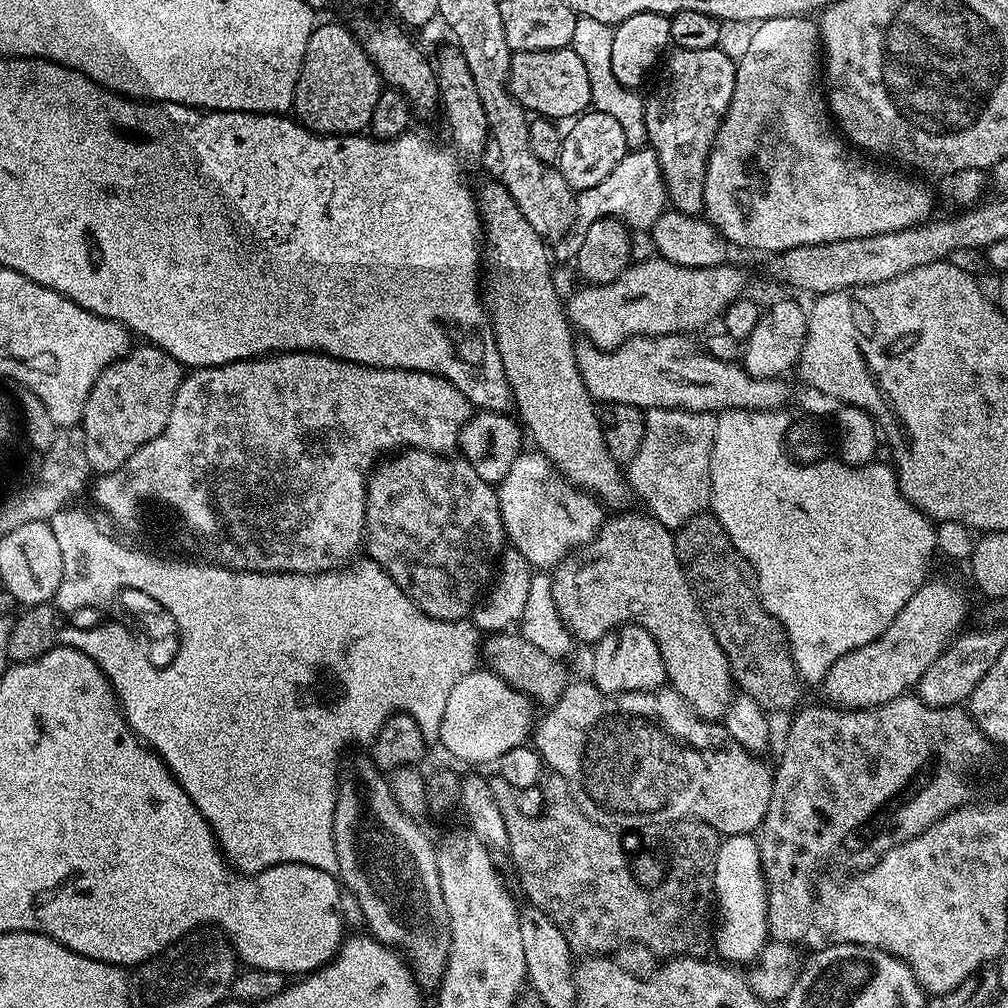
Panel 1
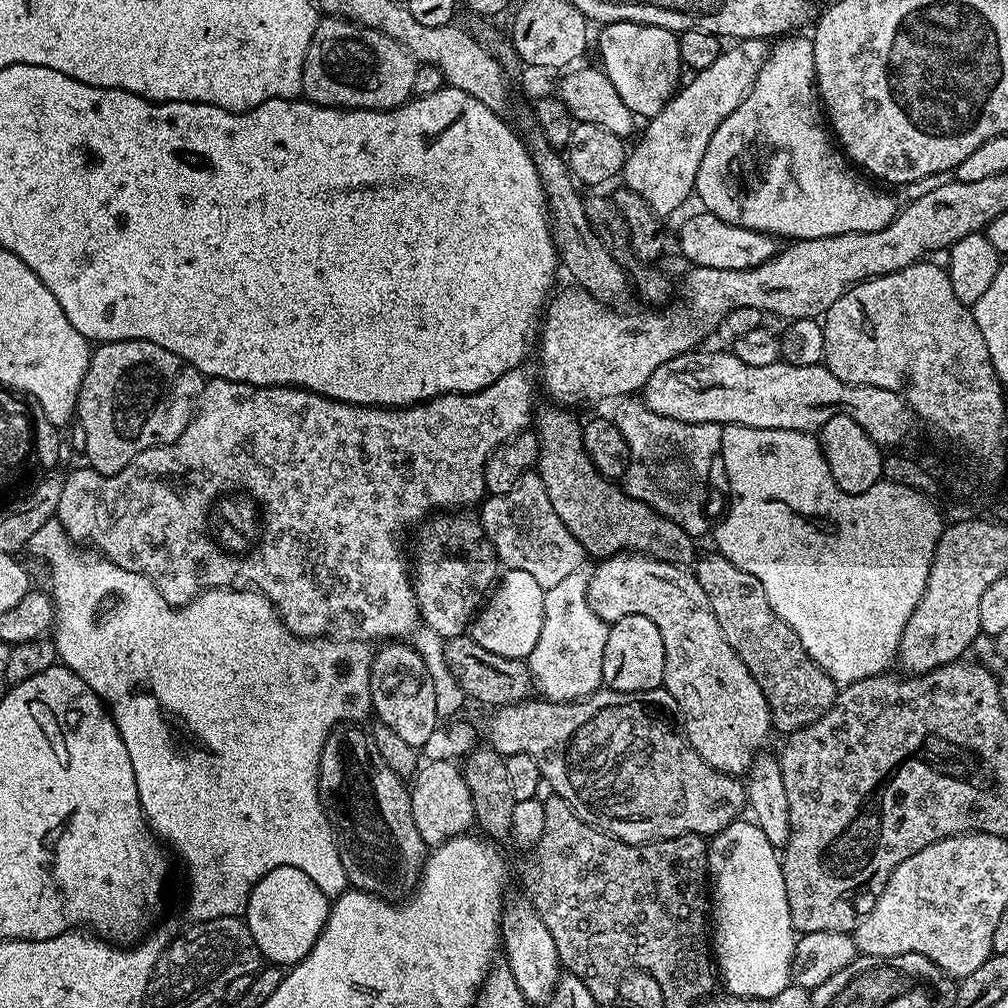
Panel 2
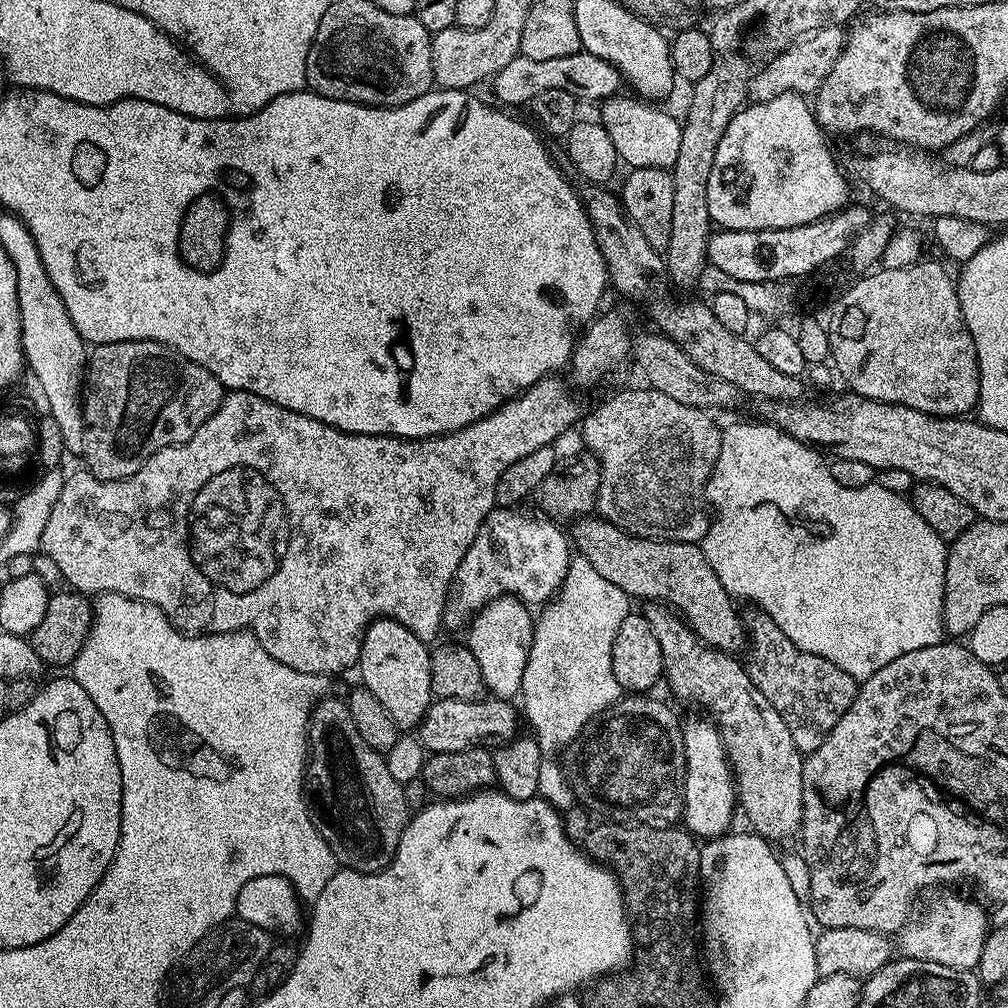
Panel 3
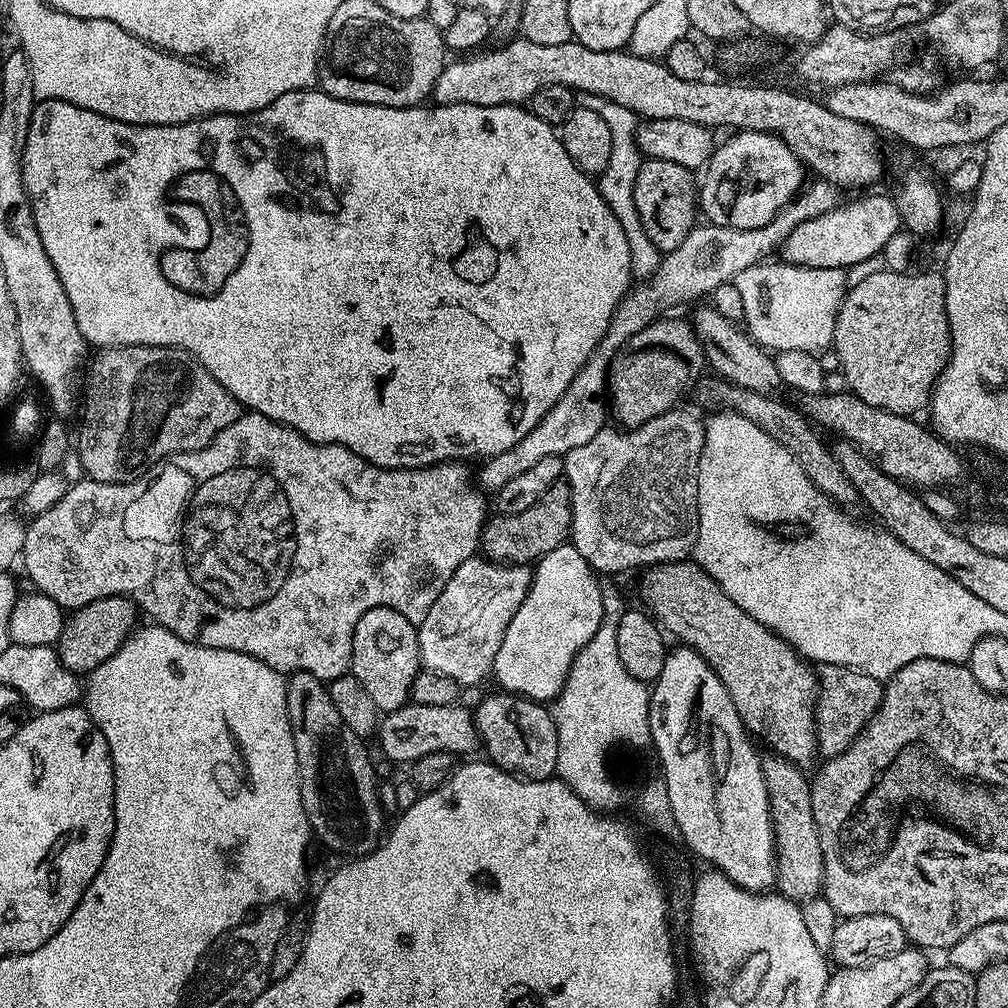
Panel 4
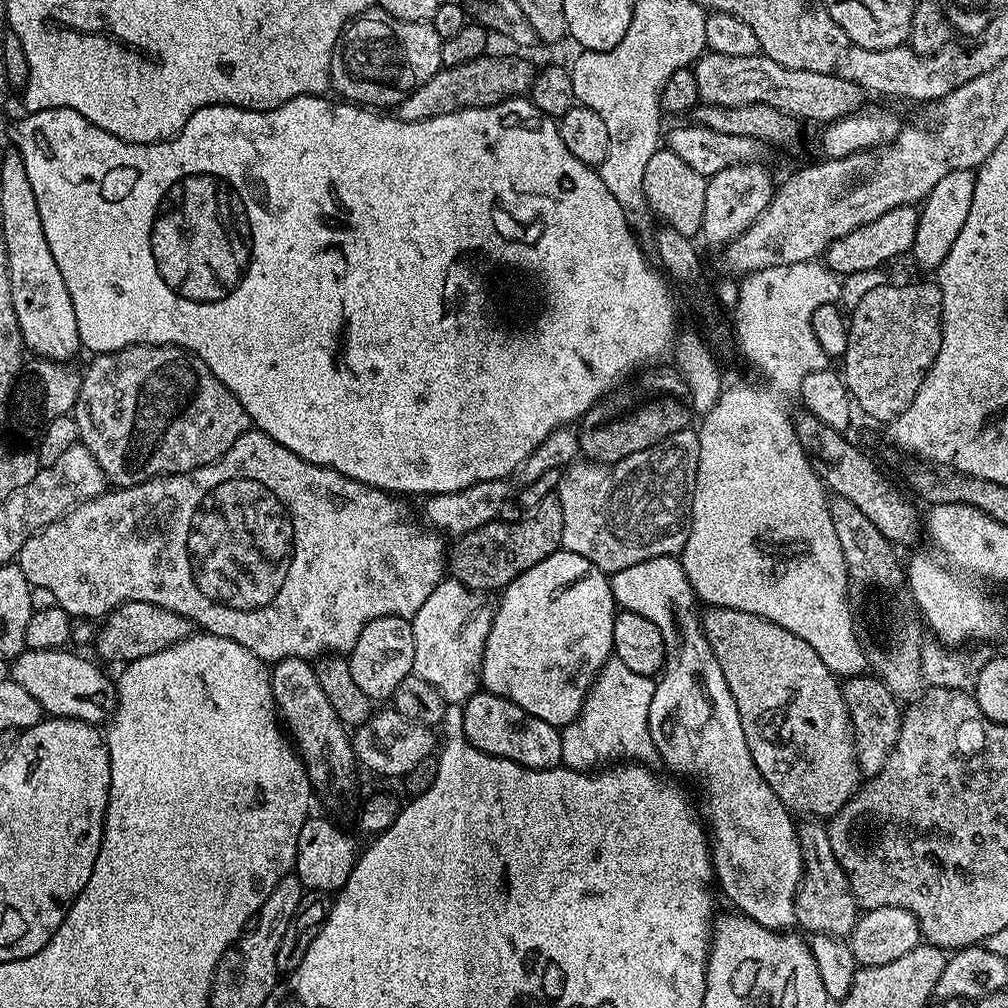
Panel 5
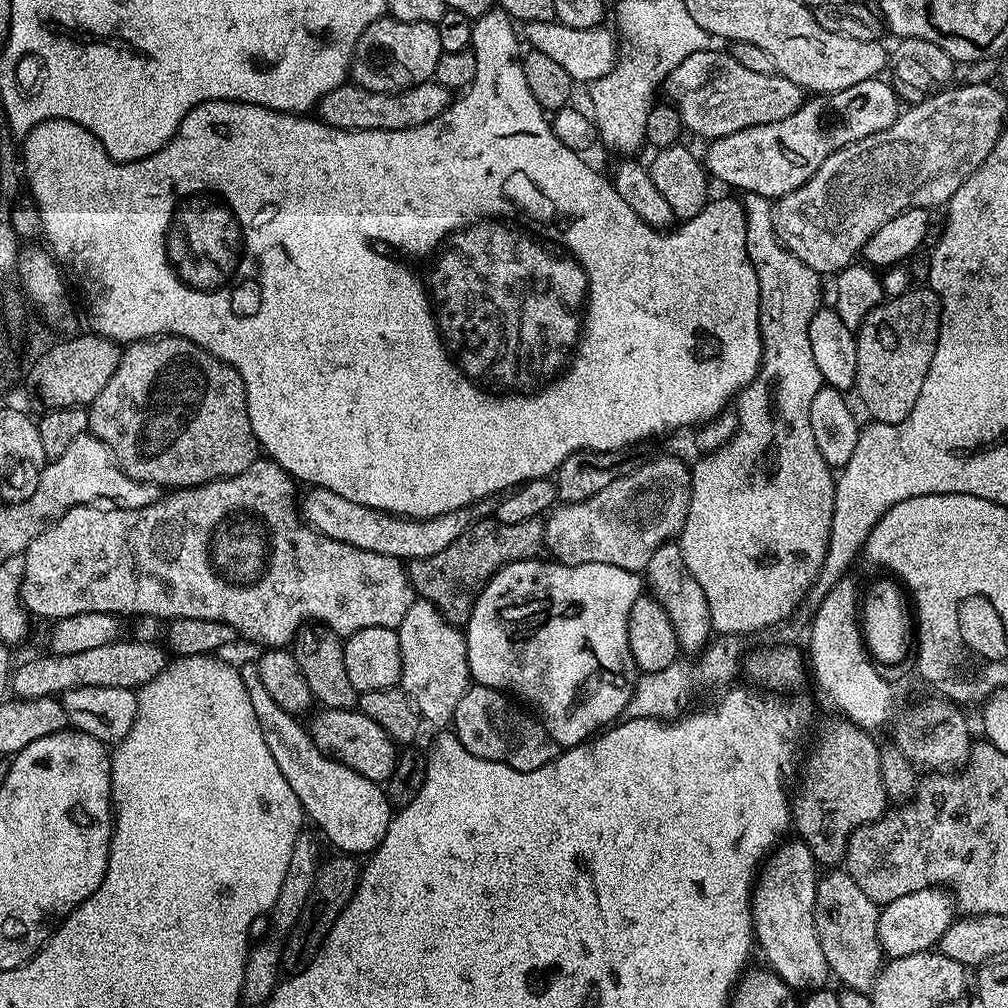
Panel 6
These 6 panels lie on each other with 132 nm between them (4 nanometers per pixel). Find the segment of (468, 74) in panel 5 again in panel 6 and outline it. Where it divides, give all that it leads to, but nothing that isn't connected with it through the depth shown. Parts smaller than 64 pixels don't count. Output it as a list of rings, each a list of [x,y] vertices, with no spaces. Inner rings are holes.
[[[345,82],[339,84],[334,90],[330,90],[330,94],[321,96],[318,116],[330,126],[351,132],[366,130],[393,132],[422,126],[438,118],[438,114],[445,112],[453,99],[453,93],[449,89],[435,82],[416,84],[412,88],[407,88],[405,92],[375,92],[357,84]]]

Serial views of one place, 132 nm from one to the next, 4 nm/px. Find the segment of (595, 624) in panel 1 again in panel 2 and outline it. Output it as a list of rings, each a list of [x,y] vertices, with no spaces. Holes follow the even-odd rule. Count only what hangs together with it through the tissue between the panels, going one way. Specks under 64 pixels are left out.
[[[625,550],[614,556],[605,556],[597,564],[600,565],[591,569],[588,577],[590,610],[594,610],[594,614],[598,614],[598,618],[605,620],[608,625],[630,614],[642,614],[650,618],[654,626],[658,626],[658,634],[662,634],[662,646],[666,650],[662,686],[674,698],[682,720],[684,715],[682,732],[694,751],[712,768],[725,772],[727,776],[743,777],[752,765],[752,760],[763,749],[760,747],[767,742],[768,732],[773,731],[772,715],[758,682],[754,682],[750,670],[746,670],[738,654],[734,654],[730,642],[726,642],[718,626],[718,618],[714,618],[714,610],[710,610],[710,598],[706,598],[706,590],[702,590],[695,575],[687,567],[655,560],[647,554]]]

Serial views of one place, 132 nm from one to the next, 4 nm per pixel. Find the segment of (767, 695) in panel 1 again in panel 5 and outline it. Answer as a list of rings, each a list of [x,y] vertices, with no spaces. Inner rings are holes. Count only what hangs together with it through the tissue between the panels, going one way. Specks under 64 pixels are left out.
[[[857,674],[843,681],[844,701],[852,723],[852,738],[856,742],[856,759],[860,761],[861,773],[871,774],[882,770],[888,761],[894,742],[898,742],[902,708],[890,689],[873,674]]]

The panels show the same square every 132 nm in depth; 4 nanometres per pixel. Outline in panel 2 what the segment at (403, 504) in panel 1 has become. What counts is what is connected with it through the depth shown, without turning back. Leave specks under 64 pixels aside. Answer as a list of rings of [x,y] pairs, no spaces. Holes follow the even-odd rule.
[[[464,510],[451,514],[436,514],[419,525],[416,536],[416,553],[410,556],[410,579],[416,595],[416,605],[420,611],[423,627],[434,630],[445,641],[455,636],[463,636],[469,631],[480,606],[498,579],[496,551],[475,515]]]

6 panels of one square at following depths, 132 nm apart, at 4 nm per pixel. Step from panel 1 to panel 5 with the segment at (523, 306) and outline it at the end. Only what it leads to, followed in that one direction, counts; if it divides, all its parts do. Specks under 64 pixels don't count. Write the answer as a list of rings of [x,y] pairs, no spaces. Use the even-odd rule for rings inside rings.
[[[709,607],[707,611],[708,613],[705,611],[702,616],[704,637],[708,639],[714,650],[714,658],[718,658],[718,666],[722,666],[722,675],[726,677],[726,686],[730,686],[734,706],[738,706],[738,718],[742,718],[742,734],[746,734],[746,746],[750,746],[750,758],[754,762],[754,766],[758,766],[762,778],[766,778],[766,782],[772,787],[774,794],[778,794],[778,798],[788,807],[789,812],[793,814],[804,812],[800,814],[808,818],[835,816],[837,810],[856,793],[856,789],[862,783],[860,761],[856,759],[856,742],[852,738],[852,723],[848,717],[848,707],[844,701],[844,689],[841,681],[835,672],[828,669],[826,662],[822,662],[822,658],[818,658],[814,646],[810,646],[810,642],[802,642],[802,638],[798,638],[798,634],[790,634],[790,630],[786,630],[774,622],[742,610]]]

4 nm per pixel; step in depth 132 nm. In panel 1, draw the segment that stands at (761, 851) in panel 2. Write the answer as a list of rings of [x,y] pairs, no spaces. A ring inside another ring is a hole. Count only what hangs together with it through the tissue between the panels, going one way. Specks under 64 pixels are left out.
[[[749,834],[747,836],[729,836],[721,839],[720,849],[718,850],[718,858],[716,859],[716,869],[714,870],[714,904],[718,909],[718,927],[714,932],[714,952],[721,956],[722,959],[728,960],[724,962],[731,962],[733,965],[741,966],[749,960],[755,961],[764,945],[769,943],[770,937],[768,934],[768,887],[764,881],[764,871],[760,868],[760,847],[756,845],[756,836]]]

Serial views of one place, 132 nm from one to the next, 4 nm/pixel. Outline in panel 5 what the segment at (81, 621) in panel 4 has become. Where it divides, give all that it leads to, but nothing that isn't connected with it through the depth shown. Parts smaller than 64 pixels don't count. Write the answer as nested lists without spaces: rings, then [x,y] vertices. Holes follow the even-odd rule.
[[[126,602],[103,617],[100,633],[96,636],[96,652],[104,660],[131,662],[146,658],[163,648],[169,648],[193,635],[194,625],[182,614],[174,614],[162,606],[150,602]]]

